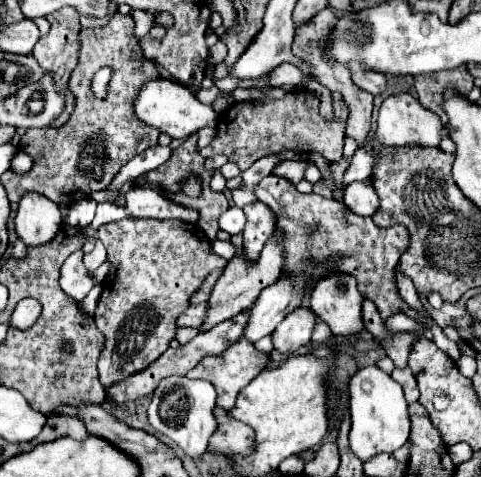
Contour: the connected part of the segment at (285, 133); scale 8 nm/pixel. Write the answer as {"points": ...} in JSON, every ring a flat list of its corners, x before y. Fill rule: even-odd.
{"points":[[302,89,292,91,284,99,274,99,266,103,234,103,232,109,220,113,220,117,224,119,220,119,218,125,224,125,224,131,218,133,206,149,202,149,202,155,210,157,224,151,230,155,230,161,238,163,240,167,246,165,248,169,260,157,274,155,284,149,294,149,300,153,320,153,328,163,336,163,342,159,348,107,344,101,334,101,334,119,326,121,324,117,320,117,318,105,318,97,306,91,304,99]]}

